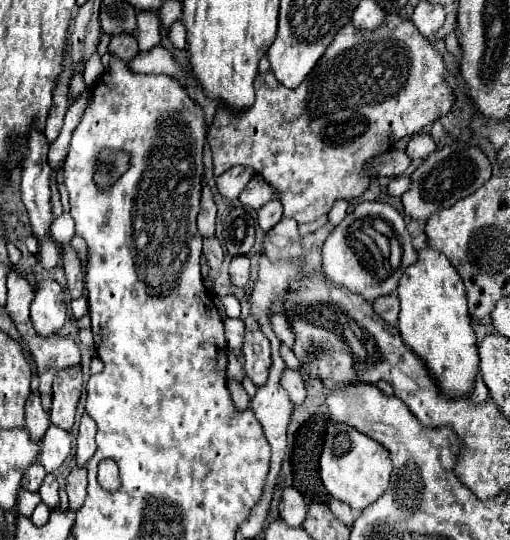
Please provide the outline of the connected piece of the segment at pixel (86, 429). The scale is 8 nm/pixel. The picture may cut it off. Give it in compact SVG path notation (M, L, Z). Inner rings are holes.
M88 412L82 414L78 436L76 436L76 462L78 466L86 466L90 456L94 454L94 434L96 434L96 424L88 416Z

